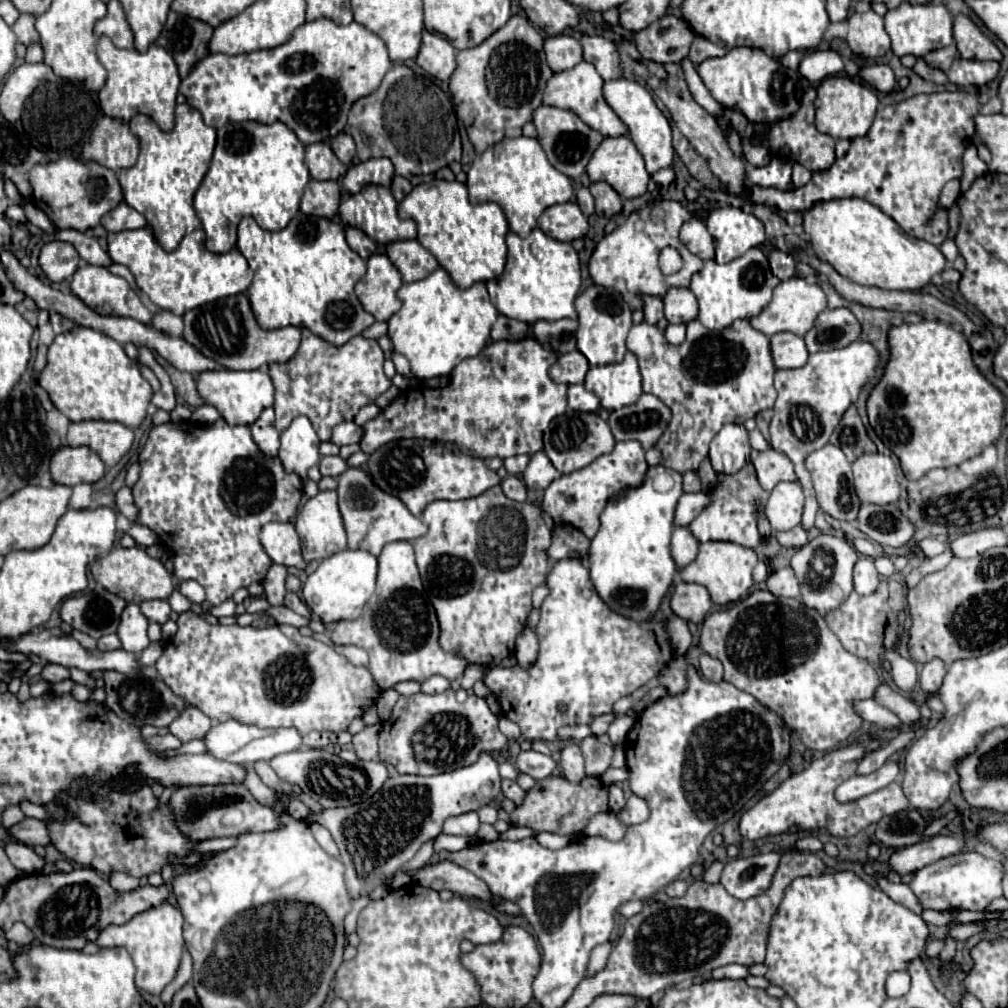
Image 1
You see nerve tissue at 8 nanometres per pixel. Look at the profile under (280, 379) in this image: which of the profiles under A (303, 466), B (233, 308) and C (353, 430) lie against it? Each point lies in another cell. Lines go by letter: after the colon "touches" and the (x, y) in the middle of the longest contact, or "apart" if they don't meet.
A: touches (311, 425)
B: touches (292, 357)
C: touches (337, 424)

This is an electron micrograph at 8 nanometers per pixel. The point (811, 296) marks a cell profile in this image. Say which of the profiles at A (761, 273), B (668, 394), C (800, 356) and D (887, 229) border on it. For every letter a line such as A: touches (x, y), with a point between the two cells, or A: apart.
A: touches (768, 303)
B: touches (758, 330)
C: touches (788, 331)
D: apart

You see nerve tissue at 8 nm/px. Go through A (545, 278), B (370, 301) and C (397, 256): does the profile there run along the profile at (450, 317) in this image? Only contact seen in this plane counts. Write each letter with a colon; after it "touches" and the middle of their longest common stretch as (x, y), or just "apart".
A: touches (490, 298)
B: touches (399, 301)
C: touches (422, 278)

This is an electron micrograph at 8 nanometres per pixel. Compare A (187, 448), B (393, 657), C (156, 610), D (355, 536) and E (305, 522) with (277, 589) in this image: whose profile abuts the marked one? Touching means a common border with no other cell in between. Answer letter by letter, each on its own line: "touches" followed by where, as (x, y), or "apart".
A: touches (267, 572)
B: apart
C: apart
D: apart
E: apart

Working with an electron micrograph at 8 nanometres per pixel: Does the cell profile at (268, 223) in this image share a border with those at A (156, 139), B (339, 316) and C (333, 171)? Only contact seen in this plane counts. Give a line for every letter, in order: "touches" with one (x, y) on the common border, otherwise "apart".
A: touches (202, 180)
B: touches (261, 226)
C: touches (304, 162)

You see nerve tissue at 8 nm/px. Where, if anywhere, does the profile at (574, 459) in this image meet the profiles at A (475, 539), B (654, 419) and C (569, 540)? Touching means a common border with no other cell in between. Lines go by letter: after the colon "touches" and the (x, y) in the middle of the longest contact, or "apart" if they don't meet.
A: apart
B: touches (610, 430)
C: apart

